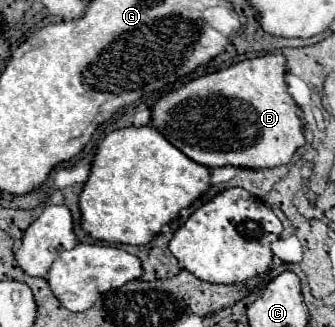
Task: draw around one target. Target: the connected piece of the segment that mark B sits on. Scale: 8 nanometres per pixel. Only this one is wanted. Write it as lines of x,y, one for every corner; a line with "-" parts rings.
265,54
265,56
257,56
257,58
251,58
251,60
243,60
243,62
237,62
229,68
223,68
219,72
213,72
213,74
205,74
201,78
195,78
187,84
183,84
181,88
161,96
155,106
151,108
151,128
159,130
167,142
171,142
175,148
179,148
187,158
191,158
193,162
199,162
207,168
217,168
217,166
237,166
237,168
277,168
277,166
283,166
283,164
289,164
291,162
291,156
295,154
297,148
301,148
305,144
305,136
303,136
303,130
301,130
301,120
299,120
299,106
293,102
293,98
289,96
287,92
287,84
283,80
285,76
285,56
283,54

